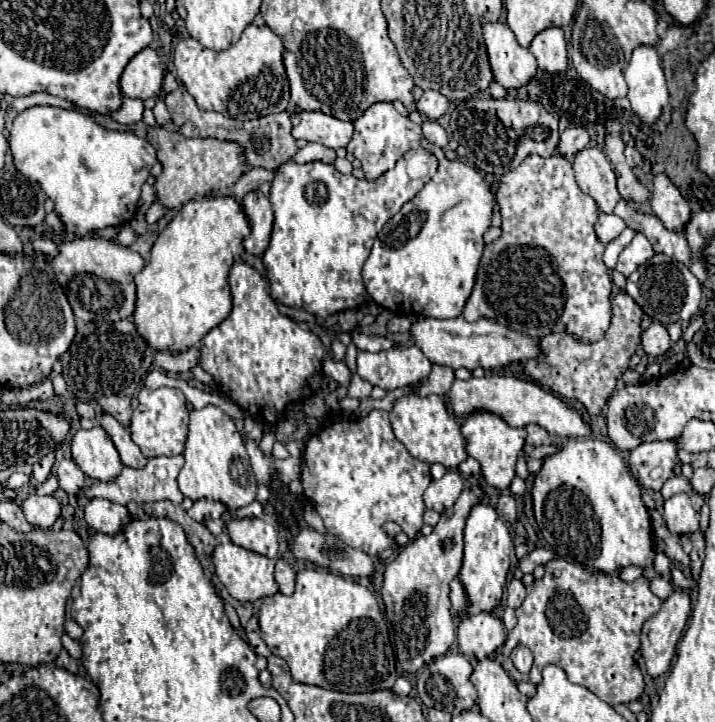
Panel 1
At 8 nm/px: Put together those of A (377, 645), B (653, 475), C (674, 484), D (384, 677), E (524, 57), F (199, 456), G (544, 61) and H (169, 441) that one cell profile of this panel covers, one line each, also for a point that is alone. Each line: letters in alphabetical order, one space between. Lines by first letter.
A D
B
C
E
F
G
H

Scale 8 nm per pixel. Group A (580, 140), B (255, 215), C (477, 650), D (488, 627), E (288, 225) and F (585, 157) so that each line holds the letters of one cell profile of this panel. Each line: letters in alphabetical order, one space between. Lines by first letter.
A
B
C D
E
F

